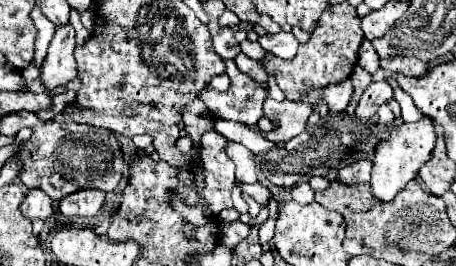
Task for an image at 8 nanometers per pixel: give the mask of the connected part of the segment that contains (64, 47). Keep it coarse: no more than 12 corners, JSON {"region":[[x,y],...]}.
{"region":[[61,25],[41,65],[47,91],[77,77],[75,29]]}

